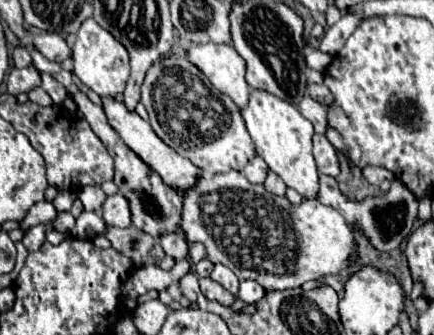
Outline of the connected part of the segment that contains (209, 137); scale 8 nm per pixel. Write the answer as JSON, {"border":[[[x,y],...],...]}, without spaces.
{"border":[[[169,57],[151,65],[147,71],[145,83],[141,87],[141,103],[149,113],[149,121],[153,131],[179,155],[189,159],[203,173],[227,173],[231,169],[241,171],[245,163],[255,155],[255,145],[247,133],[247,127],[239,115],[239,107],[231,101],[231,97],[219,93],[209,79],[185,57]]]}

